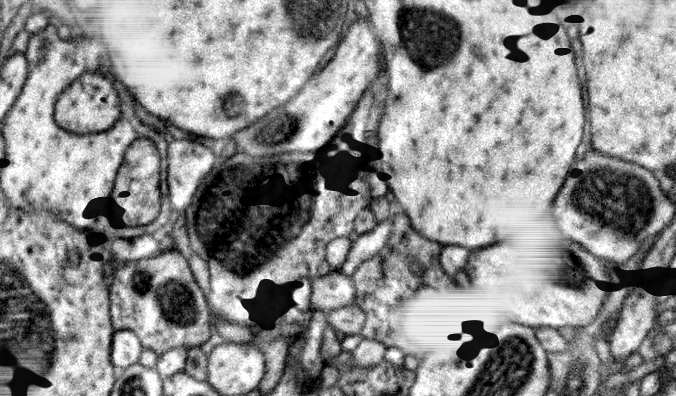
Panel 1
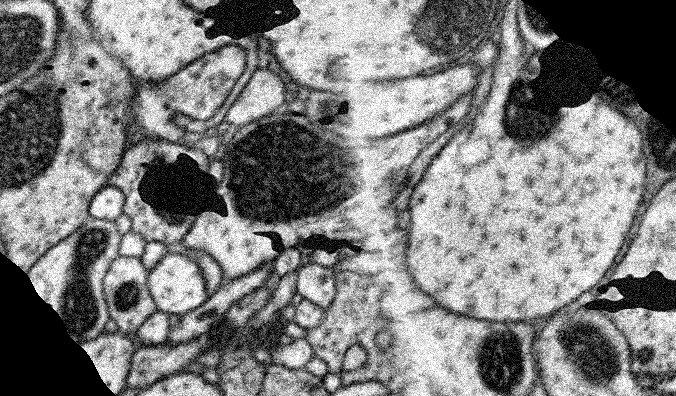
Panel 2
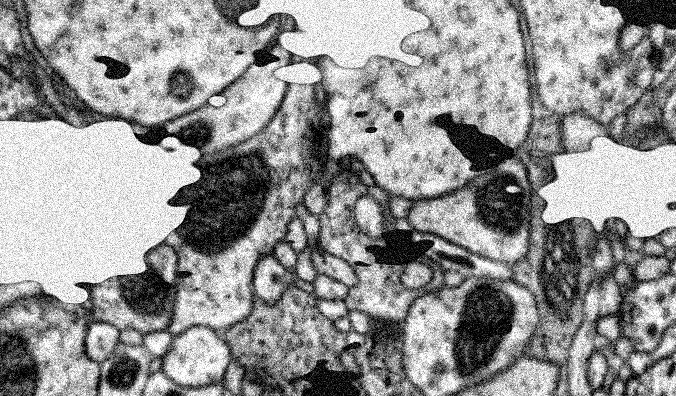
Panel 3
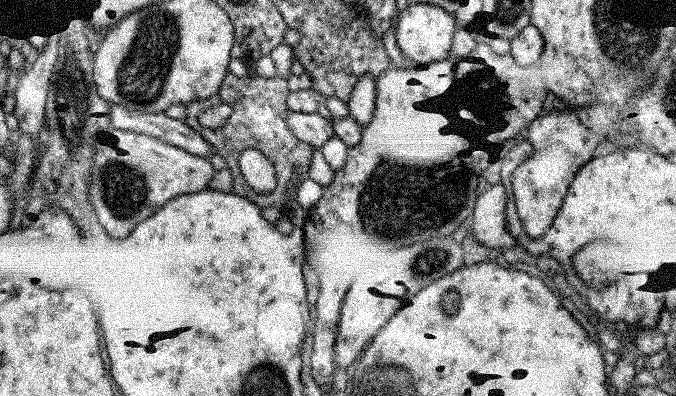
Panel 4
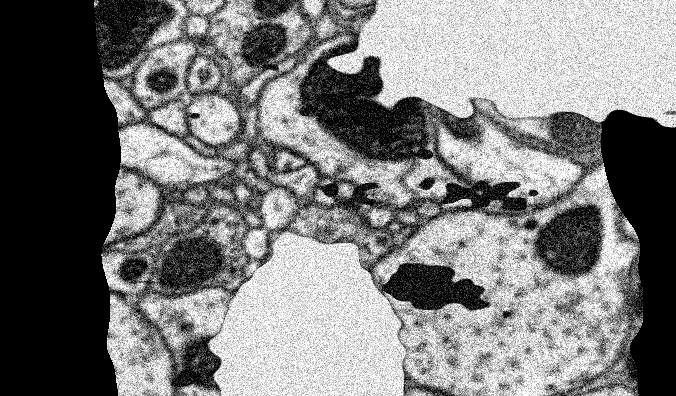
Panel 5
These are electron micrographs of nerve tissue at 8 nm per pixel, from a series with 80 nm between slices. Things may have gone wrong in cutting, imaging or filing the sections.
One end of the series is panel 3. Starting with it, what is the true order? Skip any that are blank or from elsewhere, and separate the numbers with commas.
3, 4, 2, 1, 5

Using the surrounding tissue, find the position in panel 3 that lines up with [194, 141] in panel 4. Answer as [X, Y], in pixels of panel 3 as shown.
[438, 250]

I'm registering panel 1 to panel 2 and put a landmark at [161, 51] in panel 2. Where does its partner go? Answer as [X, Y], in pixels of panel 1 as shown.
[78, 190]

